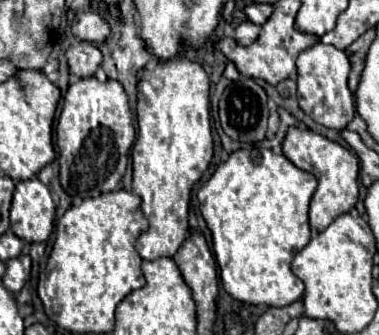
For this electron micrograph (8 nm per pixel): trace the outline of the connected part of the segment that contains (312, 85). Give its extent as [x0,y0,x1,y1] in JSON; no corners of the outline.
[297,42,355,130]

